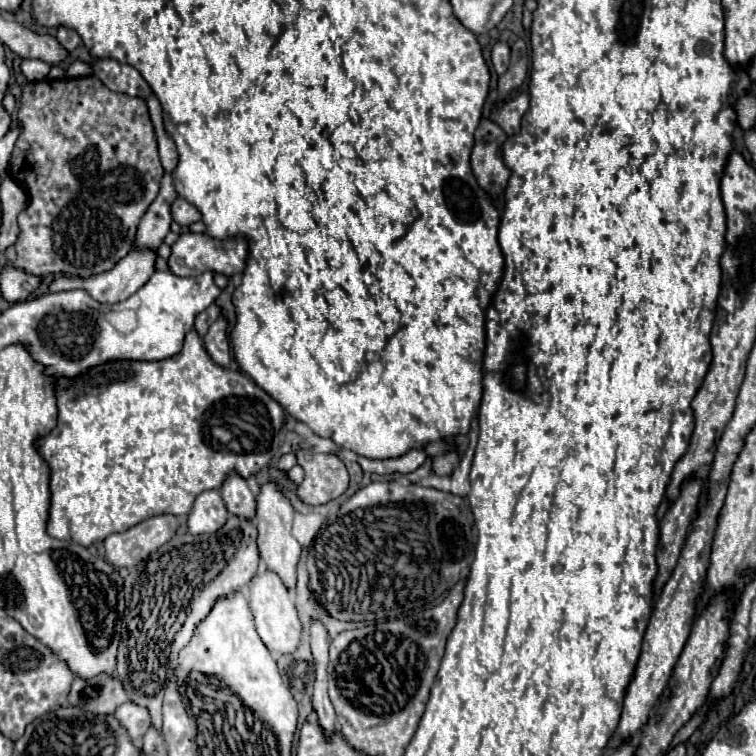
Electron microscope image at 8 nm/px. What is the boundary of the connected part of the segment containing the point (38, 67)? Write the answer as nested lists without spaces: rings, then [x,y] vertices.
[[[23,60],[21,64],[21,72],[29,78],[29,80],[43,80],[49,74],[49,64],[41,62],[41,60]]]

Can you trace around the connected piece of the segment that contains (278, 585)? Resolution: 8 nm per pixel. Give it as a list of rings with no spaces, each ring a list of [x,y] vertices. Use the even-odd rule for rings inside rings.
[[[265,570],[263,574],[257,574],[251,580],[251,584],[249,584],[249,608],[255,616],[257,632],[271,652],[291,654],[297,650],[299,636],[301,636],[301,622],[299,622],[295,602],[291,598],[287,586],[283,584],[283,580],[279,580],[279,576],[275,576],[275,572]]]

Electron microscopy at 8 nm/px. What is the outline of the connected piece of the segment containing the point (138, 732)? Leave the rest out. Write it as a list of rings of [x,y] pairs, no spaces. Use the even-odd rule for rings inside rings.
[[[127,700],[127,704],[123,704],[123,706],[119,706],[117,712],[115,712],[115,716],[127,728],[127,732],[129,732],[129,736],[133,740],[141,740],[143,734],[151,726],[151,716],[149,716],[147,708],[139,706],[139,704],[131,702],[131,700]]]

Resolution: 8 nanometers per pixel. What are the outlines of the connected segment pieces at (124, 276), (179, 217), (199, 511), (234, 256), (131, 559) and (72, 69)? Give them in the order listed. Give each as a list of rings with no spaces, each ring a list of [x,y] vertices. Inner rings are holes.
[[[141,248],[131,250],[123,260],[119,260],[119,264],[115,264],[115,268],[111,268],[111,272],[103,272],[103,274],[91,276],[87,280],[83,280],[83,278],[57,278],[57,280],[51,282],[49,291],[60,292],[83,289],[103,304],[117,304],[117,302],[127,300],[131,294],[135,294],[149,280],[149,276],[155,272],[155,258],[157,258],[157,254],[153,250],[141,250]]]
[[[175,198],[175,202],[171,204],[171,218],[173,218],[173,222],[177,222],[179,226],[189,226],[189,224],[201,220],[201,214],[199,214],[199,210],[197,210],[193,204],[189,204],[187,200]]]
[[[205,490],[197,496],[187,526],[191,534],[211,534],[217,532],[227,522],[227,508],[219,490]]]
[[[187,232],[187,234],[181,234],[177,238],[177,242],[171,246],[171,256],[169,256],[167,264],[175,276],[199,276],[205,270],[233,276],[233,274],[243,272],[245,260],[247,260],[247,242],[241,238],[227,242],[227,240],[215,240],[207,234]]]
[[[161,514],[139,522],[137,526],[105,538],[105,558],[109,564],[131,568],[161,548],[179,528],[179,518]]]
[[[75,60],[69,68],[67,68],[67,76],[69,78],[83,78],[83,76],[89,76],[93,70],[89,64],[81,62],[81,60]]]

